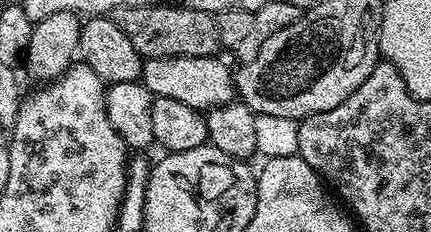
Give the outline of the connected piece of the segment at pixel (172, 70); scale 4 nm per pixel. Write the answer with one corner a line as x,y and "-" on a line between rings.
175,56
174,58
146,58
141,67
140,82
154,98
180,100
191,108
208,112
227,105
235,98
235,74
221,56

